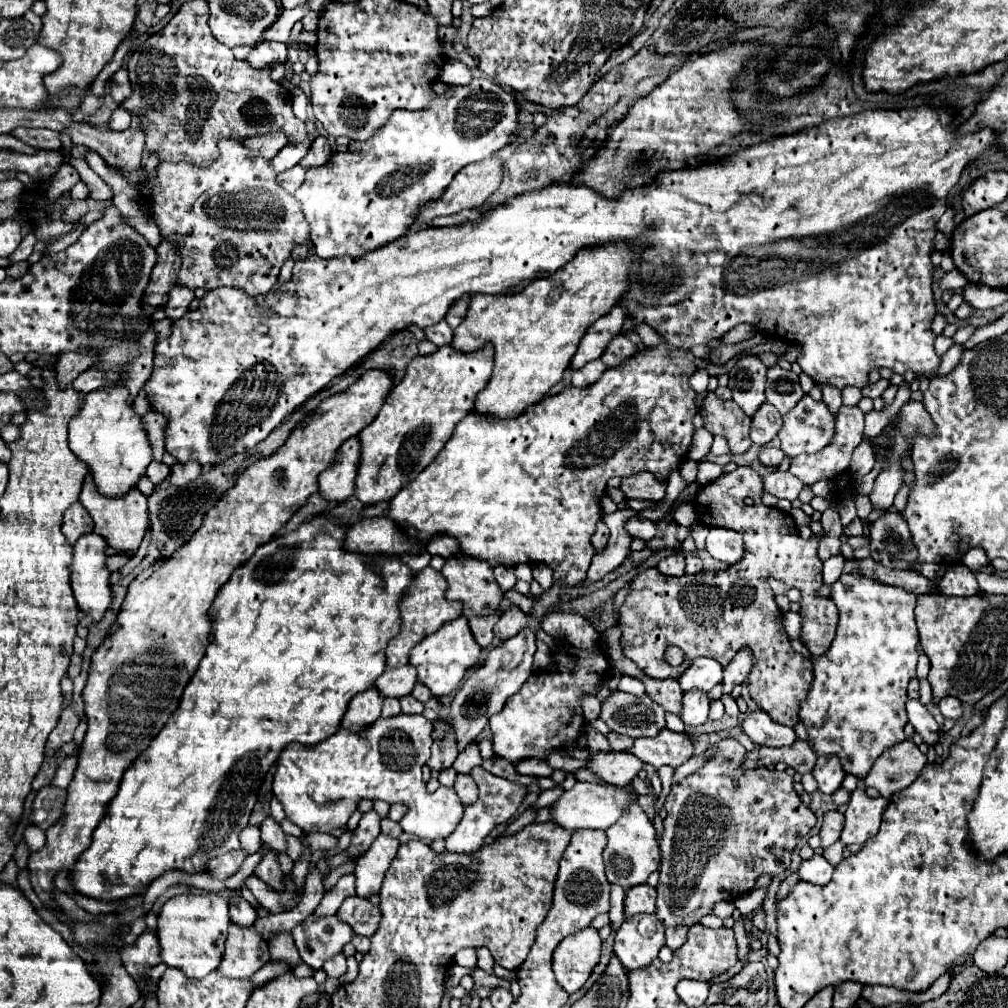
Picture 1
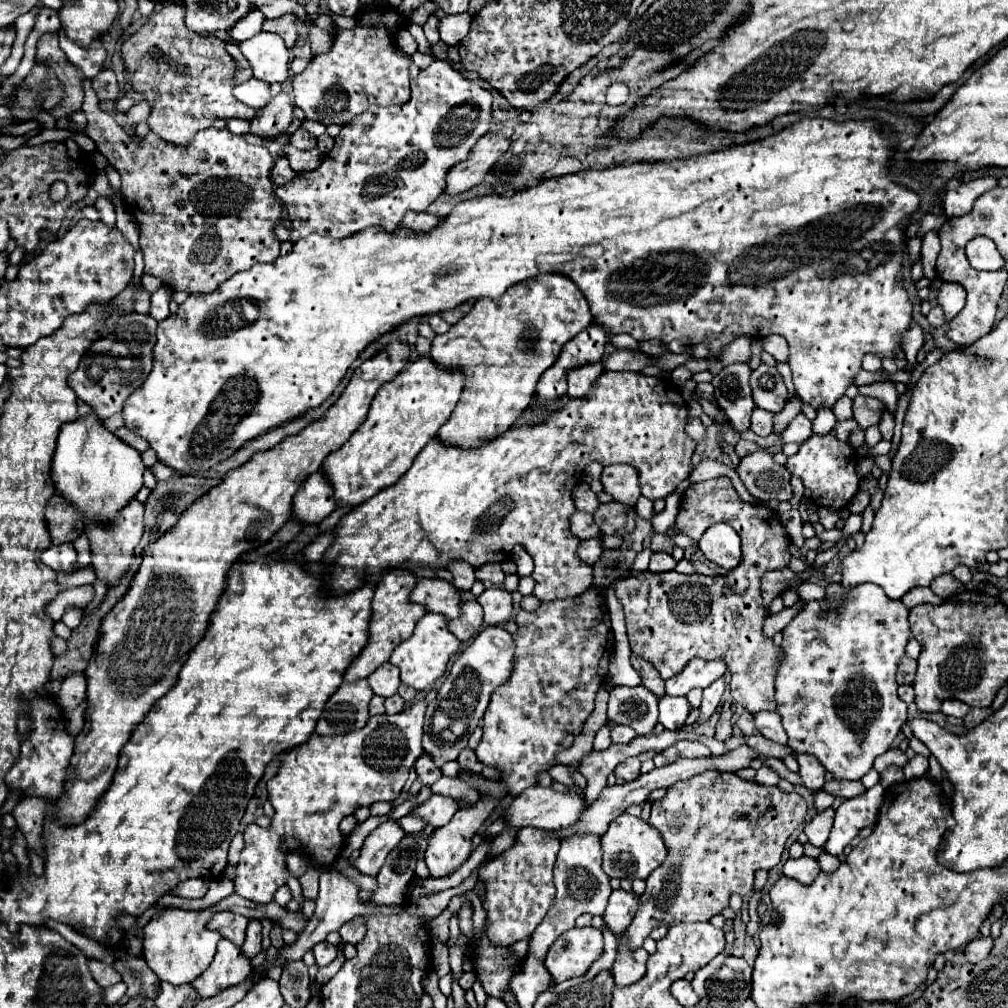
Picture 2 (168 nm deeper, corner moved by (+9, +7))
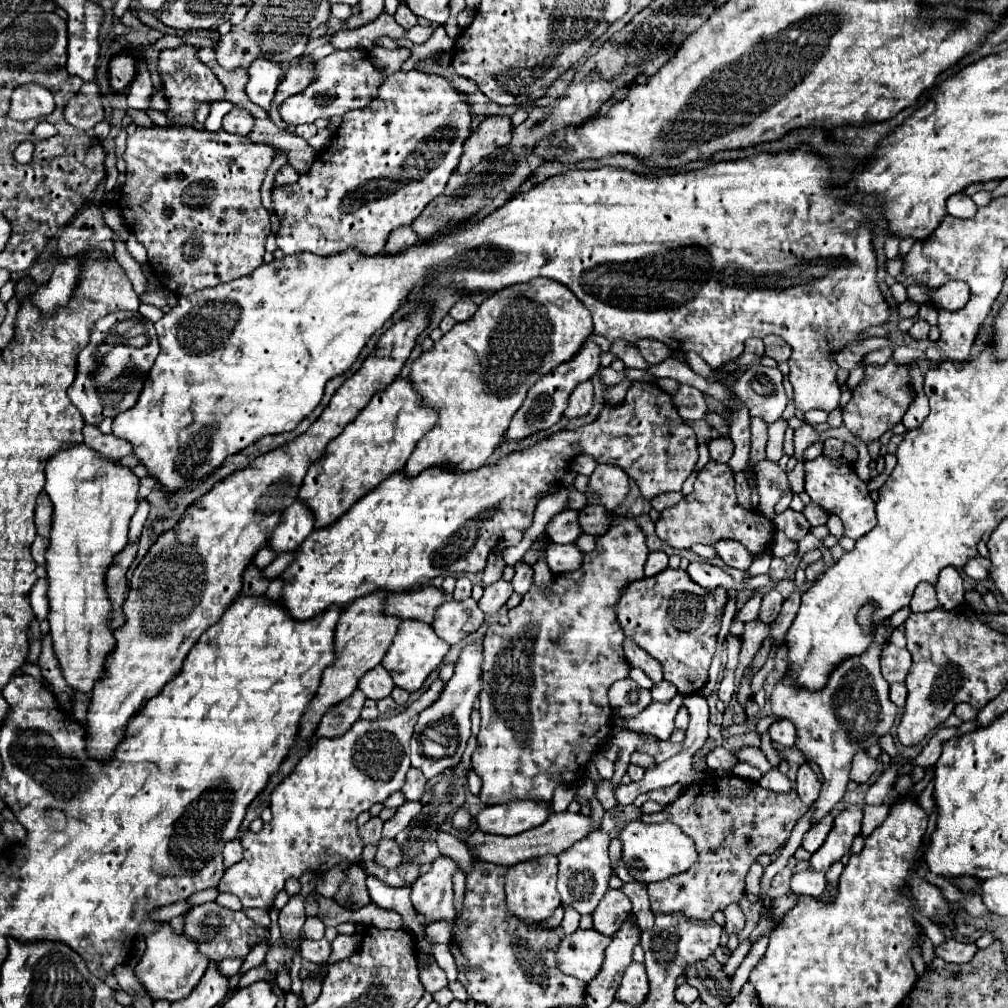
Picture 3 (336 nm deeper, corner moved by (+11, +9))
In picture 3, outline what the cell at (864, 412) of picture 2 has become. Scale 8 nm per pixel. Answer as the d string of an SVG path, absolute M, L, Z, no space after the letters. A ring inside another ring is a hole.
M894 361L894 365L864 367L864 377L860 385L852 389L852 399L842 413L844 425L856 439L868 445L872 441L878 441L886 431L890 431L896 423L902 421L904 413L908 411L910 403L916 397L908 367L910 367L908 363L898 363L898 361Z

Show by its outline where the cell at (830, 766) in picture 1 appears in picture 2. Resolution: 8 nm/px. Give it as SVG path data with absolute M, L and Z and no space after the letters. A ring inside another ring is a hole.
M796 755L798 763L800 763L800 777L804 787L808 787L810 791L818 791L824 785L824 765L820 761L816 761L816 757L812 755Z

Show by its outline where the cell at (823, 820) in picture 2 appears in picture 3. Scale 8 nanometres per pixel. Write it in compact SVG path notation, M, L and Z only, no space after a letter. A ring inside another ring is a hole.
M826 815L818 825L814 825L814 827L804 835L802 847L804 847L806 851L810 851L810 853L814 853L816 849L820 849L820 845L824 843L826 835L828 835L830 829L832 829L832 823L834 823L832 815Z

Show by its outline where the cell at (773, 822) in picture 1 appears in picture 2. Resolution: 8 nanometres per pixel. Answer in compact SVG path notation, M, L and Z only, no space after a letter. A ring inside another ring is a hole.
M704 771L692 779L680 781L666 789L666 795L660 801L652 803L650 821L656 827L668 847L668 855L656 871L646 879L646 891L640 895L640 907L634 921L628 927L628 945L630 949L642 947L644 939L658 925L676 925L680 921L708 921L728 907L730 895L746 895L752 891L754 873L758 869L772 869L780 863L780 855L788 837L798 829L806 819L808 805L802 795L796 791L784 793L780 787L760 785L756 781L744 781L734 773Z

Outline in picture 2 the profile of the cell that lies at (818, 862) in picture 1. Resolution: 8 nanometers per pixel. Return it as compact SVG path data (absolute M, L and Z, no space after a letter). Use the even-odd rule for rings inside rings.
M802 855L802 857L798 857L798 859L792 859L792 857L790 857L790 859L784 863L784 875L786 875L786 877L792 877L792 879L804 883L804 885L812 883L818 873L820 873L818 861L812 859L812 857L806 857L806 855Z

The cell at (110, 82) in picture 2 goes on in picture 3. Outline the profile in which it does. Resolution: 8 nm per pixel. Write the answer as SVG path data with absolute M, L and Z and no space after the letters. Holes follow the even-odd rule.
M90 81L80 87L80 91L66 101L64 105L64 119L76 129L92 129L96 123L104 119L100 87Z

